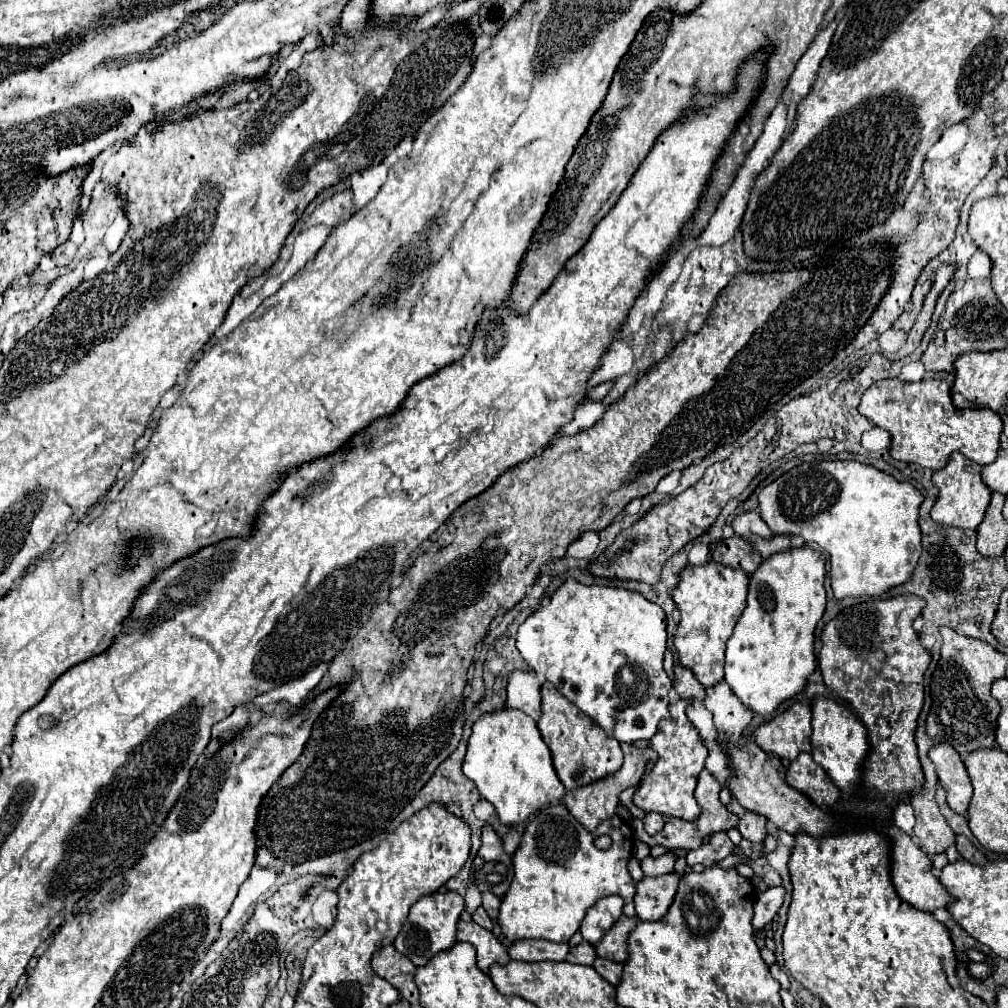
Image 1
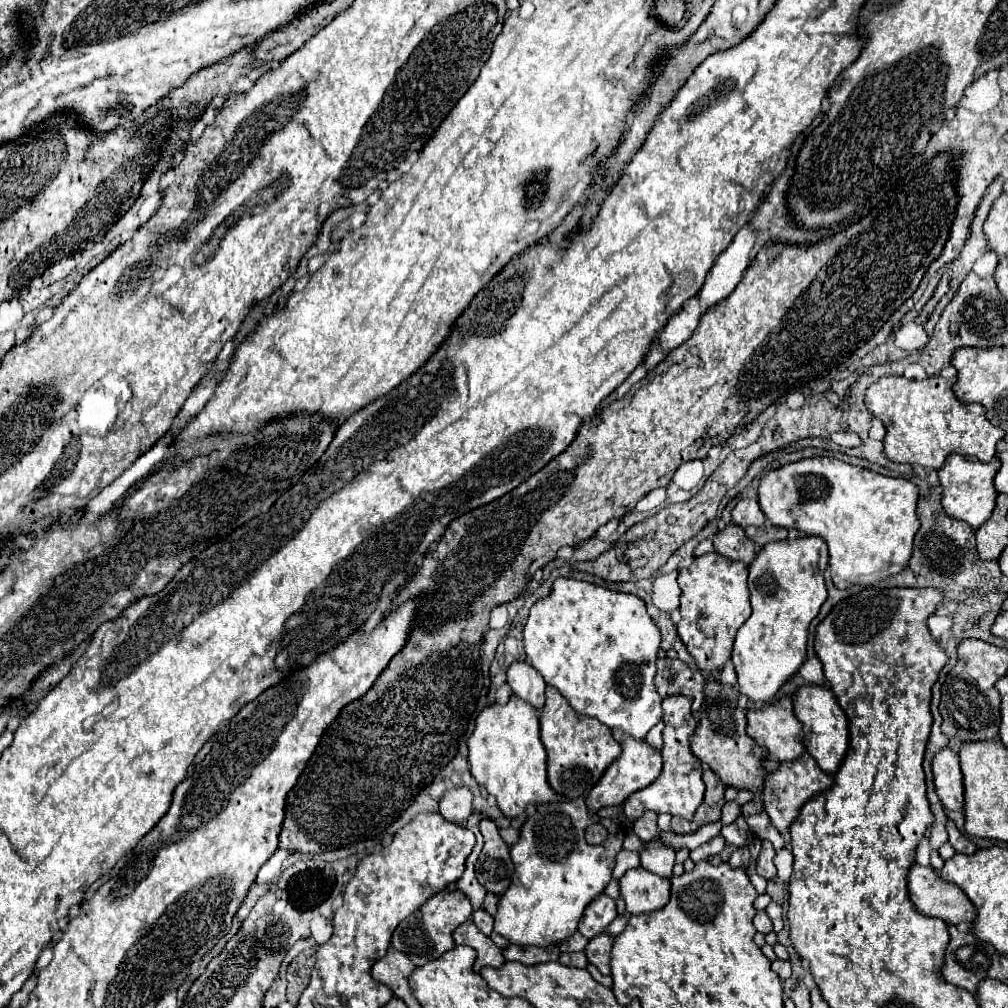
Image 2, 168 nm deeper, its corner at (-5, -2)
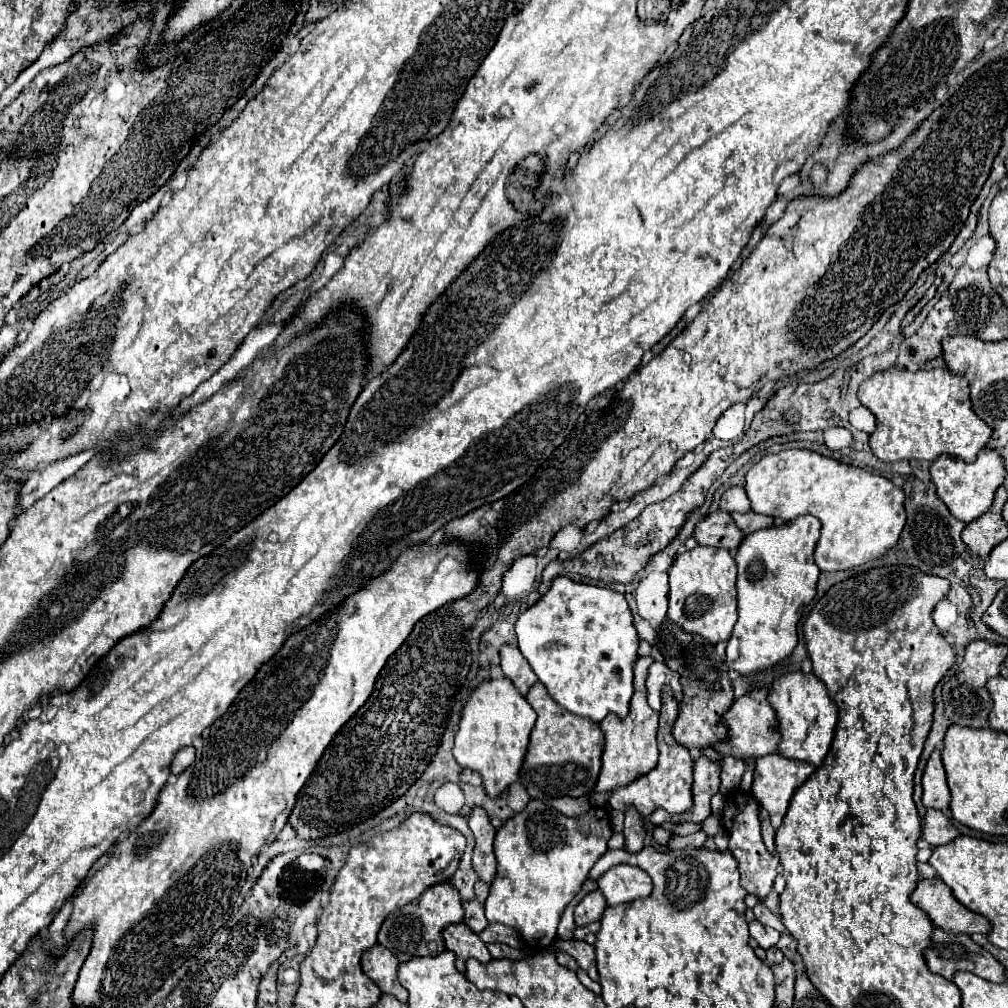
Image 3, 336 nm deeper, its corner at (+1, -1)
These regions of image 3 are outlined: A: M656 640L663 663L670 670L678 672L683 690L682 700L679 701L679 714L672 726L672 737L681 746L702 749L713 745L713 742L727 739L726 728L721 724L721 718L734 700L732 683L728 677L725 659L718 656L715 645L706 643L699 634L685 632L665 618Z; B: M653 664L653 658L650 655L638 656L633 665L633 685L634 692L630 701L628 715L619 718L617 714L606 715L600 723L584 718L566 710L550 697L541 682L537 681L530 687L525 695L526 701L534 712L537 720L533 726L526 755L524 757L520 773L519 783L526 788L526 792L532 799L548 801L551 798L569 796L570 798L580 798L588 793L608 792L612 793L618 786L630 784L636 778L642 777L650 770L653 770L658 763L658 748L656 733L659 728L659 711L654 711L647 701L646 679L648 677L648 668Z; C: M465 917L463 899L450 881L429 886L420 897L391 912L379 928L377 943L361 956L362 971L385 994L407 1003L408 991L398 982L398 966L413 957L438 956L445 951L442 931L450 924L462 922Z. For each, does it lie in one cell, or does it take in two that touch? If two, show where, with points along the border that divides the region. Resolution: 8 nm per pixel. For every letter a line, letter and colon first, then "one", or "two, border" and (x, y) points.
A: one
B: two, border (599, 723), (604, 743), (594, 790)
C: two, border (377, 943), (386, 947), (400, 962)

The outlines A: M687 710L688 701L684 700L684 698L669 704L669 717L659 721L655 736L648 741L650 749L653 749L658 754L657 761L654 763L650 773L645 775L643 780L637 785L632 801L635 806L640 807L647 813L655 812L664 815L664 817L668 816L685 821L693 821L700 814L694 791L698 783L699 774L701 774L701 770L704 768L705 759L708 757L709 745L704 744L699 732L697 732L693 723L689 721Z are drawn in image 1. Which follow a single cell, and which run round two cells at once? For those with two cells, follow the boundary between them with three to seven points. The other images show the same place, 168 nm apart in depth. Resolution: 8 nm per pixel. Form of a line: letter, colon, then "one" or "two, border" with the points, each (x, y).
A: one

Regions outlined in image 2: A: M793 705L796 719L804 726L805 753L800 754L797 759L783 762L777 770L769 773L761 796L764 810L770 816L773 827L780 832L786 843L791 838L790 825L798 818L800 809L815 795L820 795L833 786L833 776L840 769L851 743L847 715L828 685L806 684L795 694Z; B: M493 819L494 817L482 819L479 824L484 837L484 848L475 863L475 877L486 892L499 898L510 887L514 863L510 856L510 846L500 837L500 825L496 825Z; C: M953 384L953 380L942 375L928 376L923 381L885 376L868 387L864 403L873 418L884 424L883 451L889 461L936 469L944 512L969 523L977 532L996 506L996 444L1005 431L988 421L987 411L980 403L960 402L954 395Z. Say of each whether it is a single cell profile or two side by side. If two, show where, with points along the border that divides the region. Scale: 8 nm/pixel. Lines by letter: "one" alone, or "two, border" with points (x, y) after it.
A: two, border (805, 752), (818, 765), (832, 776)
B: one
C: two, border (996, 458), (984, 462), (975, 457), (953, 453), (945, 459), (937, 470)

